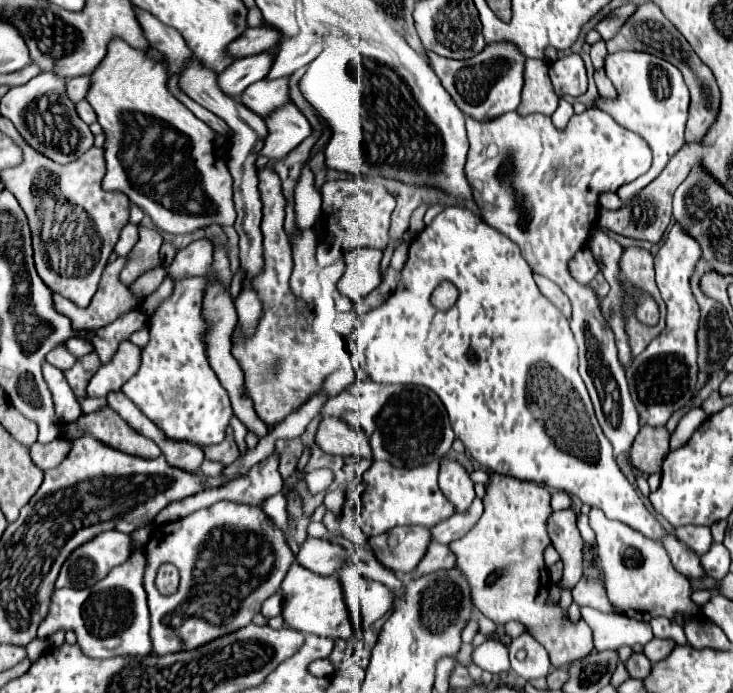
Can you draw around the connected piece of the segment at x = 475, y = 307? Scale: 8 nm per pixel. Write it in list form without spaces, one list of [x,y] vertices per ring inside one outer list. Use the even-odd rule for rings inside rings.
[[[452,206],[442,210],[434,222],[412,240],[408,262],[400,274],[402,286],[378,308],[358,316],[354,332],[348,336],[346,344],[356,370],[364,372],[376,384],[418,384],[430,388],[446,406],[456,438],[480,466],[574,494],[584,504],[600,508],[608,518],[620,520],[654,540],[662,540],[672,566],[680,574],[694,578],[706,576],[702,574],[698,556],[660,526],[620,472],[578,372],[576,342],[568,320],[538,290],[530,266],[510,238],[490,228],[468,208]],[[444,280],[452,282],[460,292],[456,304],[446,312],[434,308],[430,302],[434,288]]]

